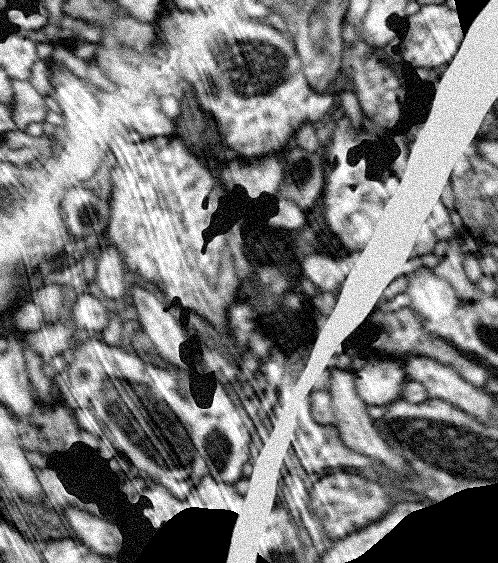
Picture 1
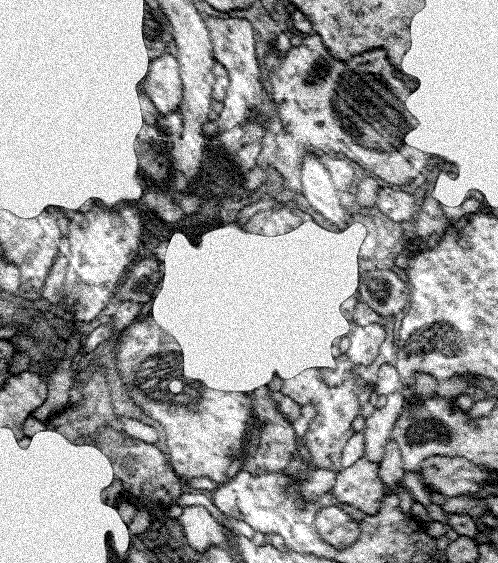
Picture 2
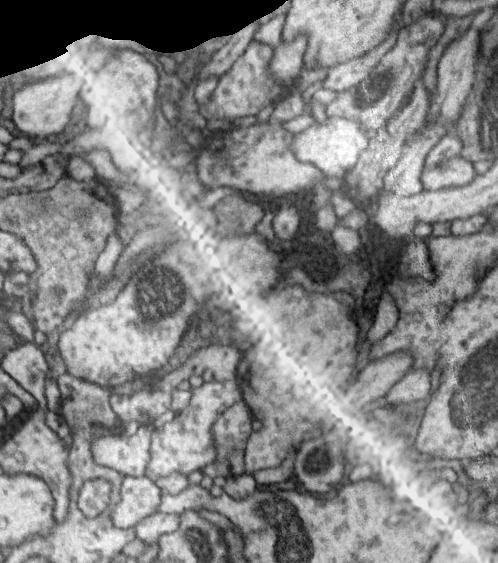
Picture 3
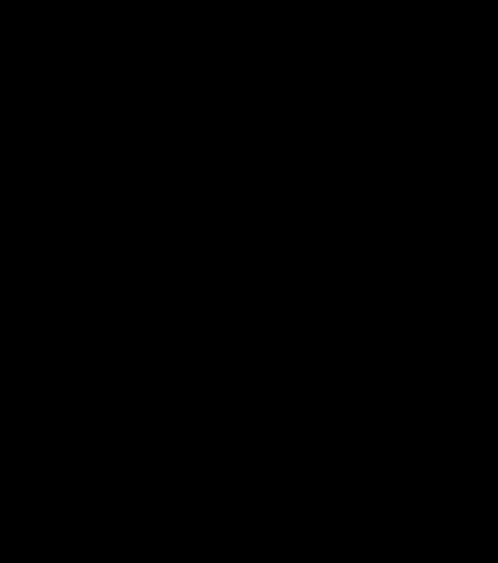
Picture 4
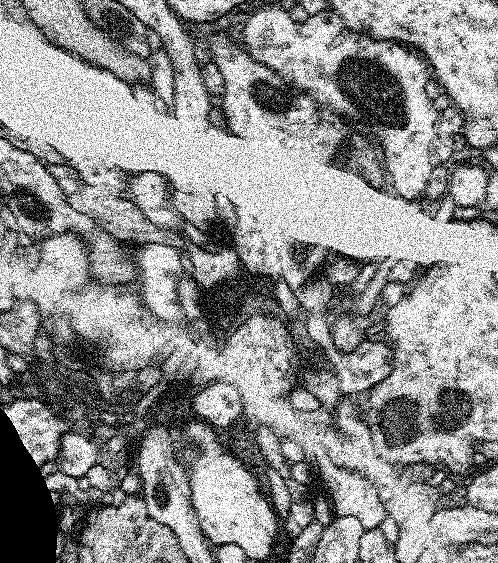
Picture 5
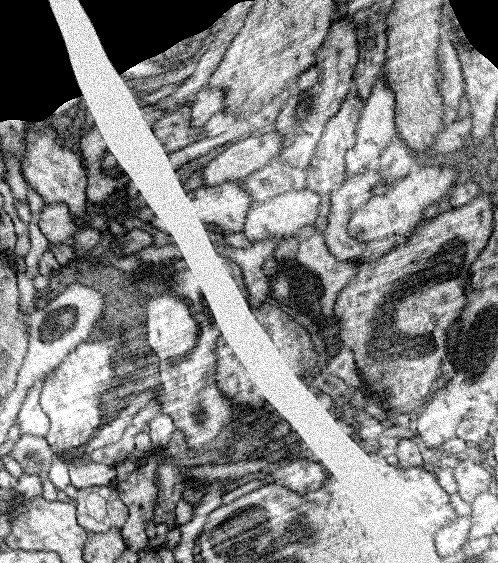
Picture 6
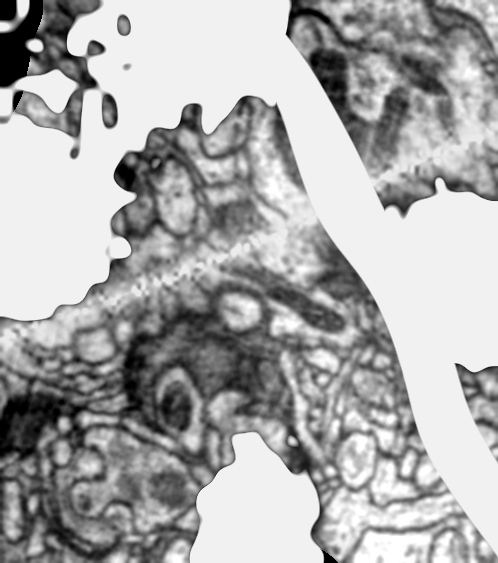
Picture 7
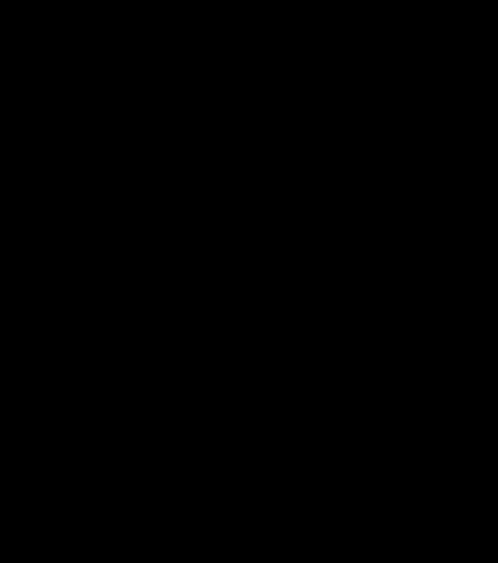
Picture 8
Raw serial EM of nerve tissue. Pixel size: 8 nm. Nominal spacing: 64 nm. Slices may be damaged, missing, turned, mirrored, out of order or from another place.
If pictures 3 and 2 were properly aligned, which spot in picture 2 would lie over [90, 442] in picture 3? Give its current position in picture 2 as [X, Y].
[286, 514]

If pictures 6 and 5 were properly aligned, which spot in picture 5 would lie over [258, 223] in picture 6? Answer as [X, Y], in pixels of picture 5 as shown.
[166, 301]

